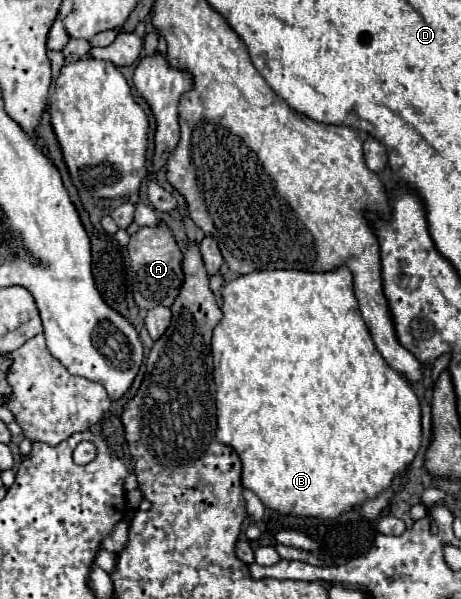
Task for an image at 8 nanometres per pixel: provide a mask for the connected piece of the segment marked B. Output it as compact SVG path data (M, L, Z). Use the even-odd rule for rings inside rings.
M347 267L329 273L309 271L255 271L241 275L223 287L223 319L213 329L211 357L213 357L213 379L215 379L215 407L217 407L217 439L231 445L243 463L243 487L253 491L265 507L295 517L323 517L335 519L345 511L361 507L365 501L375 499L393 485L393 479L403 475L415 453L421 447L421 405L403 375L391 369L381 353L377 351L369 329L359 313L359 305L353 293L353 275Z

